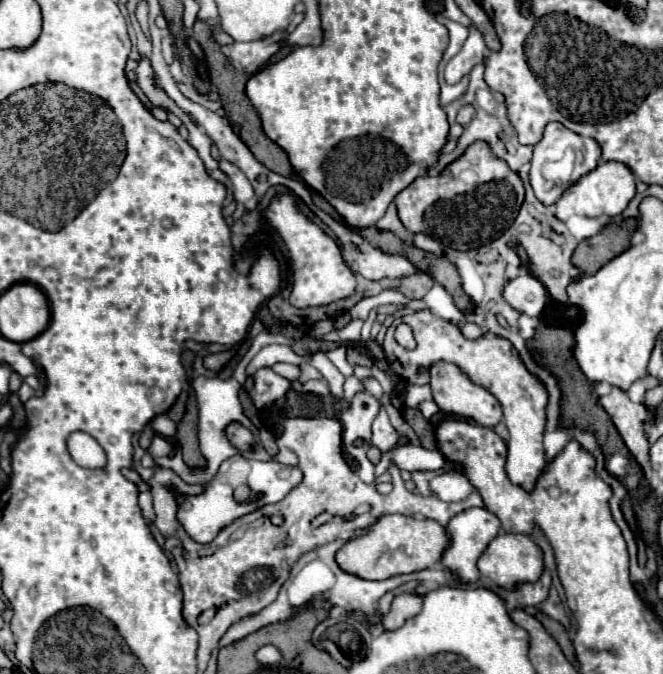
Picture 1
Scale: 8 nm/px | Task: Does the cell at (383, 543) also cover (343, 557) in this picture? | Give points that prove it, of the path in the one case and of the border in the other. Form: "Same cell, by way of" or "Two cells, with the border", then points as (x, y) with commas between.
Same cell, by way of (362, 550)

